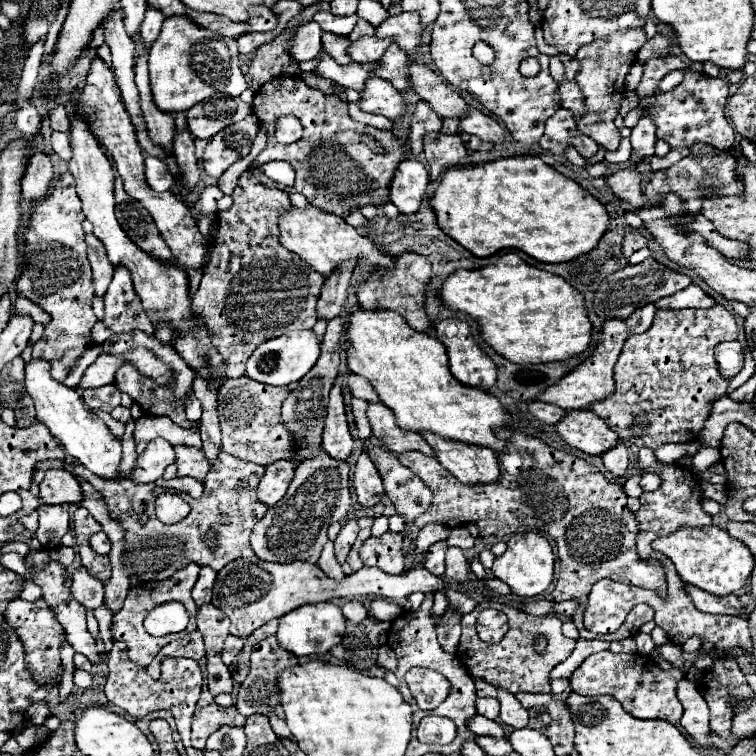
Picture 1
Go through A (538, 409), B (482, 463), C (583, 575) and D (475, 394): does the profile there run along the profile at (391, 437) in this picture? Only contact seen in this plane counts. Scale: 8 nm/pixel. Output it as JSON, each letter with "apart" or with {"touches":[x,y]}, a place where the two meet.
{"A":"apart","B":{"touches":[427,443]},"C":{"touches":[417,451]},"D":{"touches":[395,419]}}

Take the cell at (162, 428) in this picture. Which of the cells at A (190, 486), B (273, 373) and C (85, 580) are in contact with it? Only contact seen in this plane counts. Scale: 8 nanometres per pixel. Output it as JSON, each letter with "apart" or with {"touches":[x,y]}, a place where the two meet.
{"A":"apart","B":"apart","C":"apart"}

